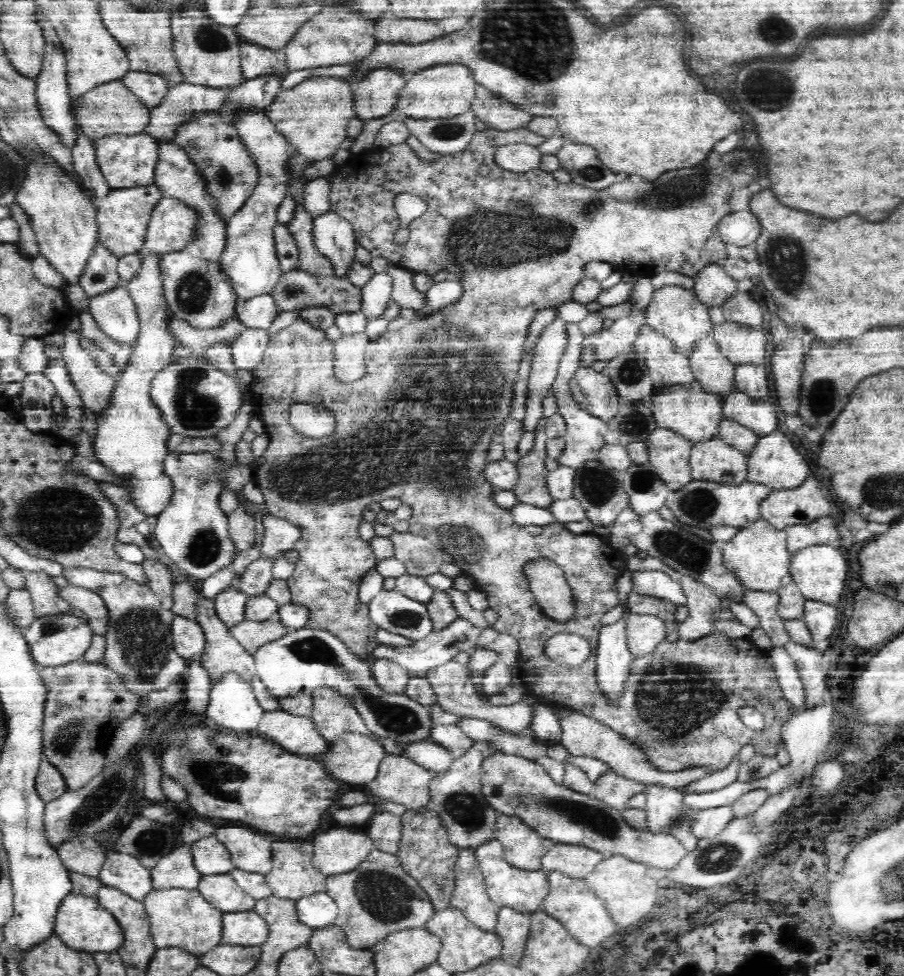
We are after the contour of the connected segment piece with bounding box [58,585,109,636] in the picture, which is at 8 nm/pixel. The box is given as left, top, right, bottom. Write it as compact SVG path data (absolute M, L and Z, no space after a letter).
M67 585L64 588L58 588L58 595L70 606L86 613L95 634L102 636L108 631L108 609L104 599L99 594L90 589Z

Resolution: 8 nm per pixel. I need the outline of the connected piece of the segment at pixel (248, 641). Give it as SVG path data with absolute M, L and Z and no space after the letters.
M277 618L266 621L244 620L240 625L230 627L230 633L249 650L251 656L254 656L262 644L282 638L289 631L290 629Z

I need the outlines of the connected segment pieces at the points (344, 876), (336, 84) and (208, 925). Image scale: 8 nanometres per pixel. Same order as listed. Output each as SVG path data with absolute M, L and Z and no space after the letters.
M378 849L370 852L357 869L327 877L325 891L339 908L334 925L342 928L347 936L347 943L355 949L368 949L394 932L406 931L410 928L422 929L436 911L433 902L429 900L428 893L420 887L420 883L413 876L406 873L401 860L396 855Z
M330 76L310 77L292 88L281 90L264 113L299 157L313 162L331 158L347 140L348 121L355 117L351 84Z
M187 888L153 889L142 902L145 905L151 935L157 948L178 947L199 956L222 944L222 922L225 912L206 901L197 888L194 890Z

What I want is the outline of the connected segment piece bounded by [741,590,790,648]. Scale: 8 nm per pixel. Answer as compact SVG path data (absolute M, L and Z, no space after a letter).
M746 590L741 598L741 602L749 606L758 617L760 627L766 631L772 641L773 648L786 646L790 640L785 628L785 620L777 611L779 594L777 591L750 591Z

